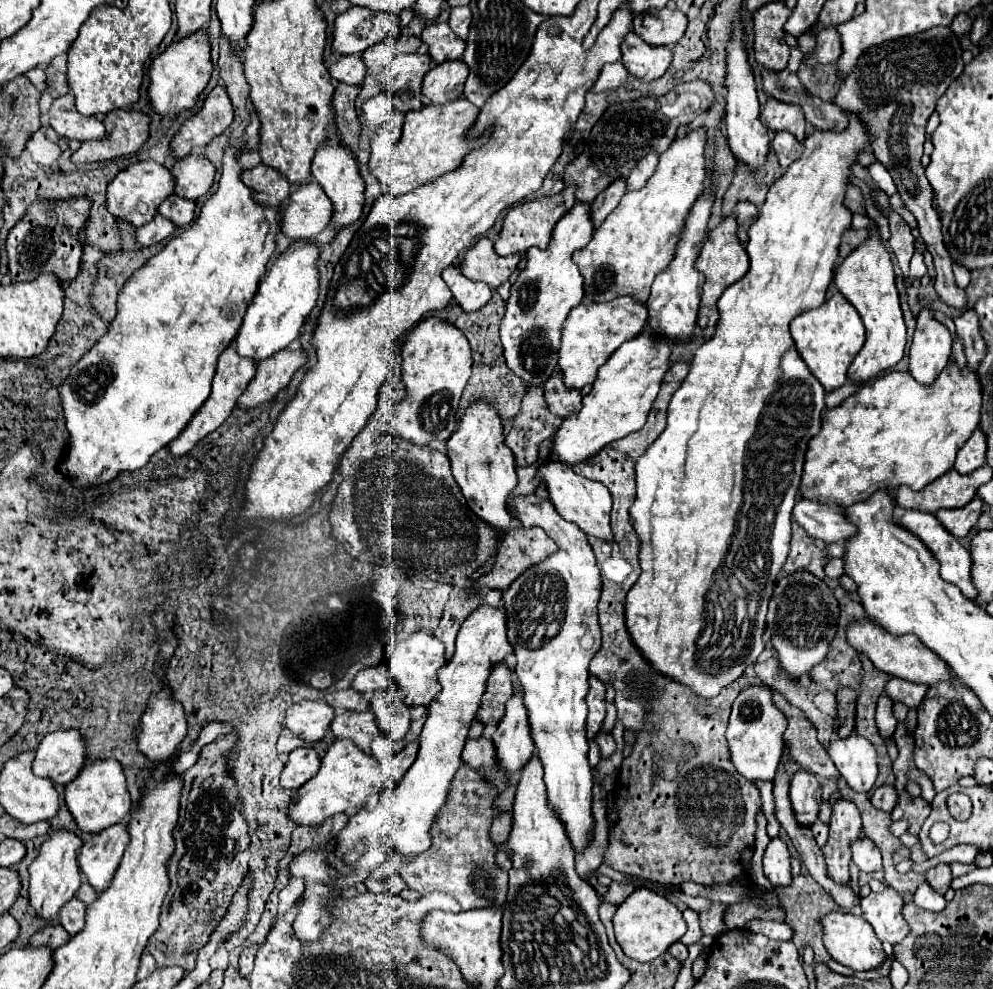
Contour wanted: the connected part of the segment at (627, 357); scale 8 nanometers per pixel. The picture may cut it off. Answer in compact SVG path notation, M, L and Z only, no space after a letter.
M644 329L638 337L622 343L616 353L598 369L598 377L592 391L584 397L582 409L564 419L560 429L554 433L552 457L558 457L566 465L574 465L592 457L608 443L642 429L658 395L662 377L670 367L670 355L670 345L654 345L650 329Z

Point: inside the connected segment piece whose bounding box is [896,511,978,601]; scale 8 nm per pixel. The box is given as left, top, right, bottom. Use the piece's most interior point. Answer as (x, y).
(955, 561)

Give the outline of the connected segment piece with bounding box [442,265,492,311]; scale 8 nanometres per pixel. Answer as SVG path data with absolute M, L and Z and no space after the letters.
M450 265L446 271L442 271L442 277L444 277L446 285L450 287L450 291L454 295L454 301L464 311L476 311L476 309L484 307L488 303L490 295L492 295L488 285L482 285L482 283L466 279L458 271L458 267L454 267L454 265Z

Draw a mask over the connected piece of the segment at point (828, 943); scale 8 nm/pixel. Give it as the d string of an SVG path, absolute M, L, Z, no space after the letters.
M830 911L820 919L820 923L822 923L822 931L824 931L824 937L822 937L824 947L834 961L838 961L854 971L868 971L868 969L878 967L886 959L882 943L878 941L878 937L874 937L870 923L866 919L862 919L860 915Z

